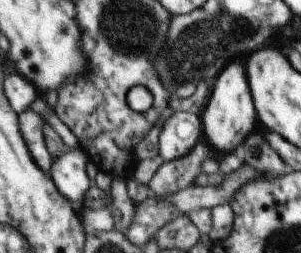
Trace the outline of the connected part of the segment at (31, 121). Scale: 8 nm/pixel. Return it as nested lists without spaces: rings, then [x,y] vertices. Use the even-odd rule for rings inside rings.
[[[25,110],[19,114],[22,122],[22,133],[25,135],[26,144],[34,156],[34,160],[43,170],[49,170],[54,165],[54,157],[46,145],[45,125],[47,122],[41,114],[34,110]]]

